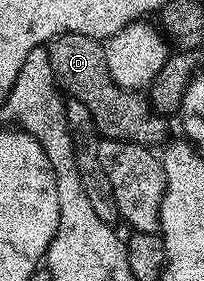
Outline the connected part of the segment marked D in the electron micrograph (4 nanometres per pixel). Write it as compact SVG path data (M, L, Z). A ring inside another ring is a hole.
M64 32L49 41L47 47L51 58L51 70L58 85L72 99L83 102L83 106L91 110L91 118L104 139L130 140L133 144L146 146L166 143L166 117L155 112L141 92L126 92L111 78L102 41L92 40L83 34Z

